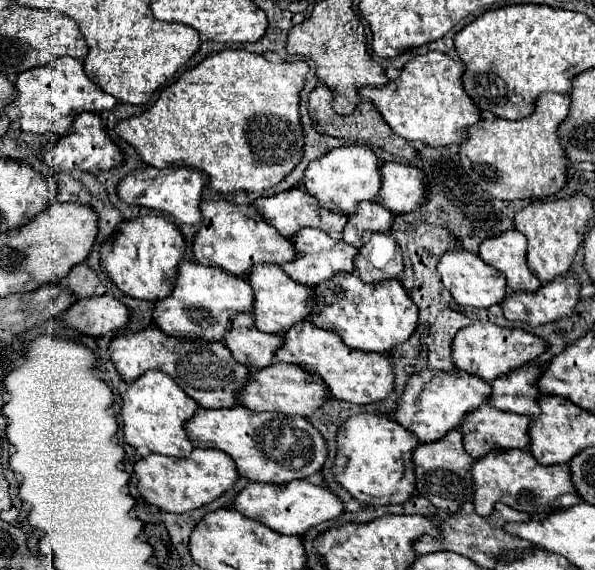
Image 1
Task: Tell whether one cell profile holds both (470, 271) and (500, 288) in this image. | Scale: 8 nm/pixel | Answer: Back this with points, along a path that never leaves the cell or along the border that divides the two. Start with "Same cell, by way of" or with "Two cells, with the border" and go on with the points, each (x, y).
Same cell, by way of (483, 286)

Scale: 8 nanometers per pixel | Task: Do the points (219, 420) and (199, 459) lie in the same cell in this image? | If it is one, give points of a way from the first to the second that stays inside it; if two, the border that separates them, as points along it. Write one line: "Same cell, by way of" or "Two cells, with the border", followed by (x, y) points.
Two cells, with the border (194, 448), (218, 449), (225, 452), (234, 460), (239, 477)

